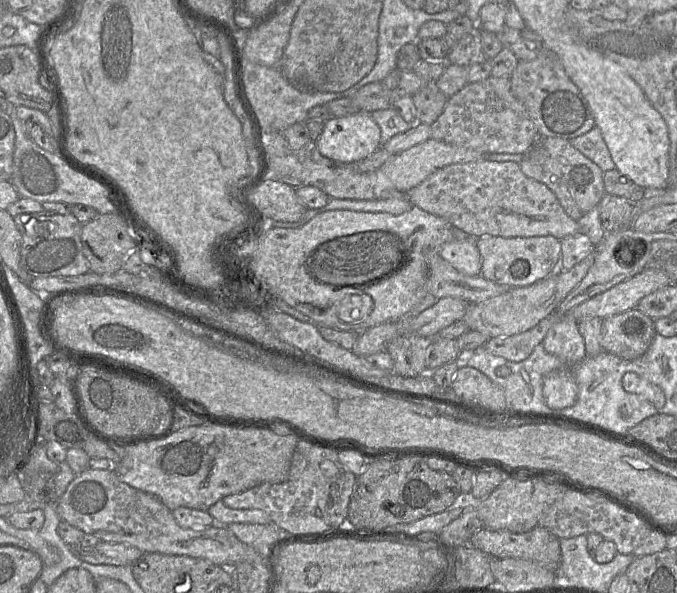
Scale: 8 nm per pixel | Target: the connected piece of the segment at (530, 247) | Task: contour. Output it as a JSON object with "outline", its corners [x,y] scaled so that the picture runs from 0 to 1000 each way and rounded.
{"outline":[[[718,395],[705,401],[703,413],[712,437],[710,464],[753,486],[781,482],[820,460],[830,425],[829,405],[814,396],[743,401]]]}

